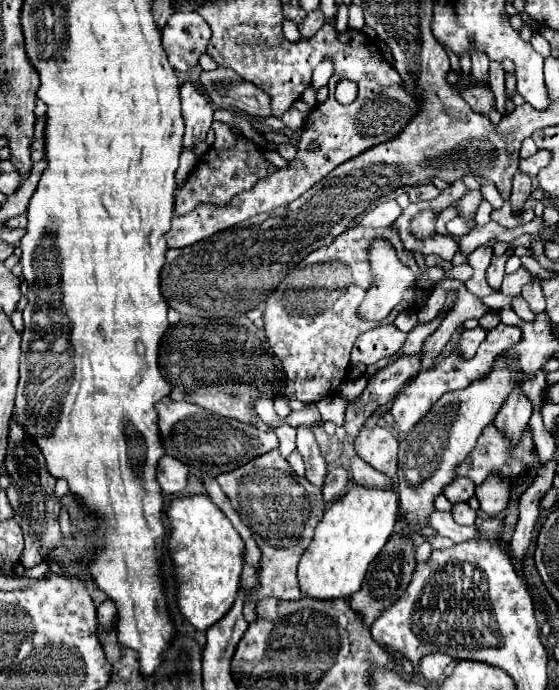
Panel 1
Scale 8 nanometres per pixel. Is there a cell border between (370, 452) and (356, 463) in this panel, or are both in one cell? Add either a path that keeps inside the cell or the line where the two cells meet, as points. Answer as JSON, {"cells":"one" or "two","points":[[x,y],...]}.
{"cells":"two","points":[[357,455],[369,466],[375,468],[375,470],[386,474],[389,478],[395,479]]}

